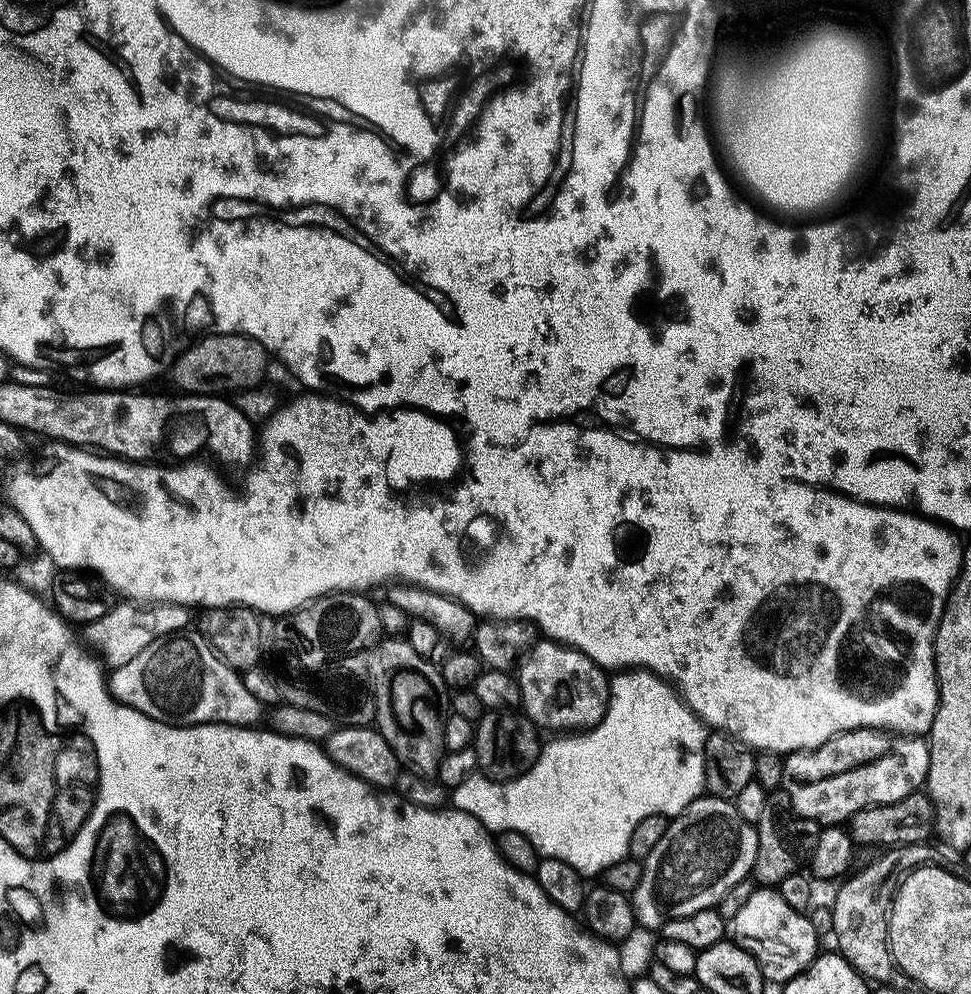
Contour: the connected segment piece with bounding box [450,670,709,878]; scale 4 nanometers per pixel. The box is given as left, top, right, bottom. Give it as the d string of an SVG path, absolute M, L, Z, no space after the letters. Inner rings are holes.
M620 670L611 677L608 686L608 709L604 711L597 724L593 724L587 730L577 731L575 734L560 734L557 740L552 740L543 745L540 756L534 762L534 766L528 772L522 773L514 780L502 780L497 782L493 777L483 774L474 774L466 778L458 787L451 789L451 807L462 810L474 818L480 820L483 828L487 828L489 833L497 832L517 832L527 838L537 850L541 857L550 860L561 860L566 862L566 866L574 866L574 870L579 872L581 877L599 877L614 862L625 859L628 856L630 846L630 834L634 834L634 826L642 822L642 818L651 816L667 816L669 818L677 816L680 812L690 806L698 797L705 795L704 786L704 747L708 741L709 729L703 720L684 703L679 692L669 681L662 676L657 676L655 672L647 670Z

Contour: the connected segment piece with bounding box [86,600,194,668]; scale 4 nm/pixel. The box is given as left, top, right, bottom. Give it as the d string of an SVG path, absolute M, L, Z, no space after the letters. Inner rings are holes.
M165 600L159 602L117 602L110 611L102 614L93 624L87 625L87 641L104 654L103 659L112 668L122 666L135 658L141 650L146 650L150 642L162 639L163 636L175 636L177 632L183 632L193 623L189 605L171 604Z

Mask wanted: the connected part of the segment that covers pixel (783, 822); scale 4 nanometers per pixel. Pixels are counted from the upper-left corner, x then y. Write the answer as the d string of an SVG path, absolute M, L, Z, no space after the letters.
M772 790L768 793L766 810L762 813L760 823L755 825L755 830L758 834L755 879L764 886L778 886L782 882L782 878L801 871L811 861L821 825L798 814L798 810L794 810L788 792Z

